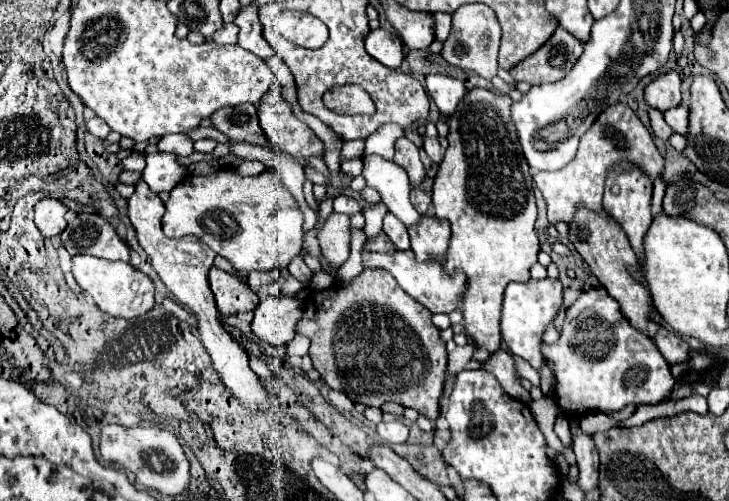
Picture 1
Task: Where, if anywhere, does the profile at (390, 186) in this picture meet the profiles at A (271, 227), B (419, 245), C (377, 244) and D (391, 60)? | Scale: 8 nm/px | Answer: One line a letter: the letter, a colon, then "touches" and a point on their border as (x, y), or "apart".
A: apart
B: touches (417, 224)
C: apart
D: apart

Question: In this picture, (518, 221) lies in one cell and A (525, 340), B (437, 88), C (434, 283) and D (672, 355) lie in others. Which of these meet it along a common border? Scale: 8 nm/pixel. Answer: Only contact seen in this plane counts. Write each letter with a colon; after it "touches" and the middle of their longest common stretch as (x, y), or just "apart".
A: touches (502, 301)
B: touches (457, 108)
C: touches (464, 281)
D: apart

